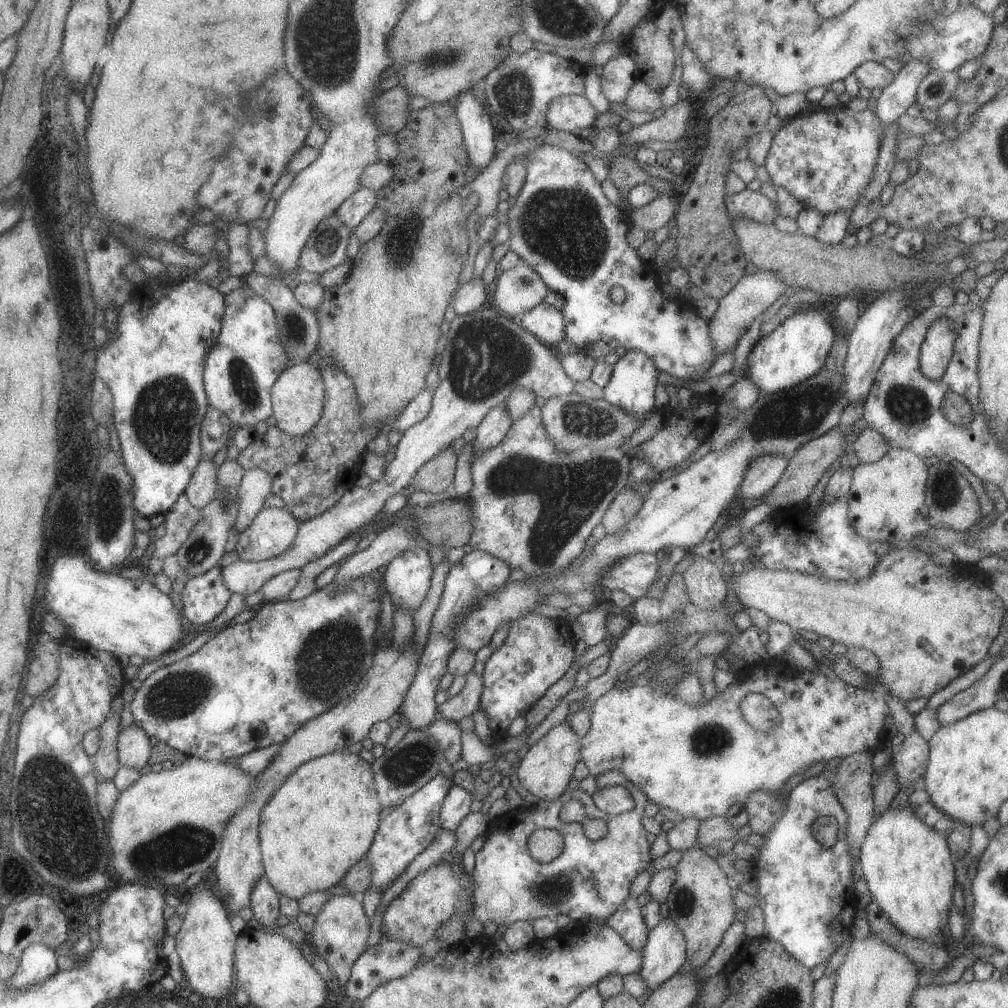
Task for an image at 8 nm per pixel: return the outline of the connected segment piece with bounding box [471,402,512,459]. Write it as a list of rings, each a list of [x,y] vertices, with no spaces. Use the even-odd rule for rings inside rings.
[[[504,402],[487,411],[476,426],[471,458],[476,459],[483,451],[498,445],[505,438],[511,423]]]

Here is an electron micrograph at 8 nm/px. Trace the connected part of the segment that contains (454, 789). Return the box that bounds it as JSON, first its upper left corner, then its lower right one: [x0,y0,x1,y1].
[440,784,473,831]

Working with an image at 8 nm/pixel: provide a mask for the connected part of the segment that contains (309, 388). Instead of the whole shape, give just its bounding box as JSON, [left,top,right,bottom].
[270,361,324,437]

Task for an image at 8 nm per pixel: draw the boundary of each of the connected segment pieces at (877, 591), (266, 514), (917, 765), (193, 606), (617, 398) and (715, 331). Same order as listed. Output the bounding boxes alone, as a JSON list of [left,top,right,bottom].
[[726,547,1006,701],[235,507,298,562],[891,730,928,788],[179,564,231,628],[602,350,659,421],[707,270,785,356]]

